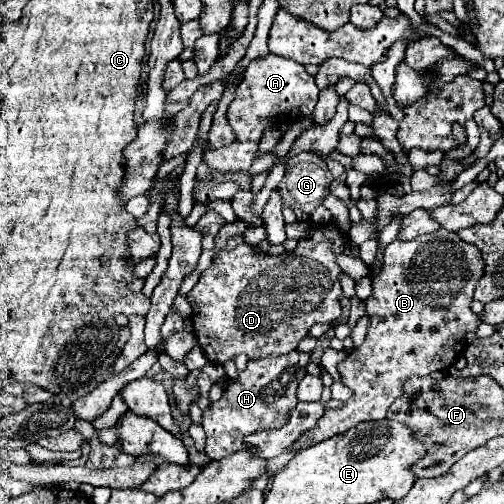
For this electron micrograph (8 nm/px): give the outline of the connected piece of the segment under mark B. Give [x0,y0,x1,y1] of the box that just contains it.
[290,230,484,448]

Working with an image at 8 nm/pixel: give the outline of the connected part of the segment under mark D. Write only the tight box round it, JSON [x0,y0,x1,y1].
[188,224,350,364]

